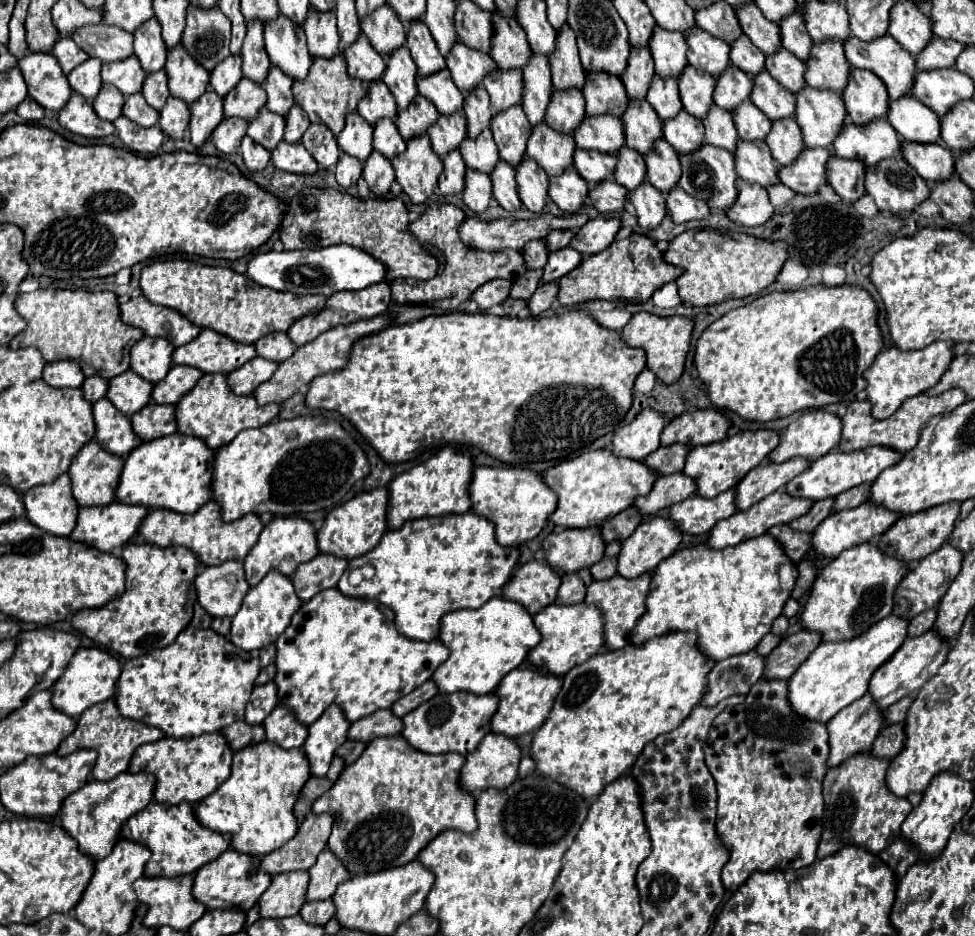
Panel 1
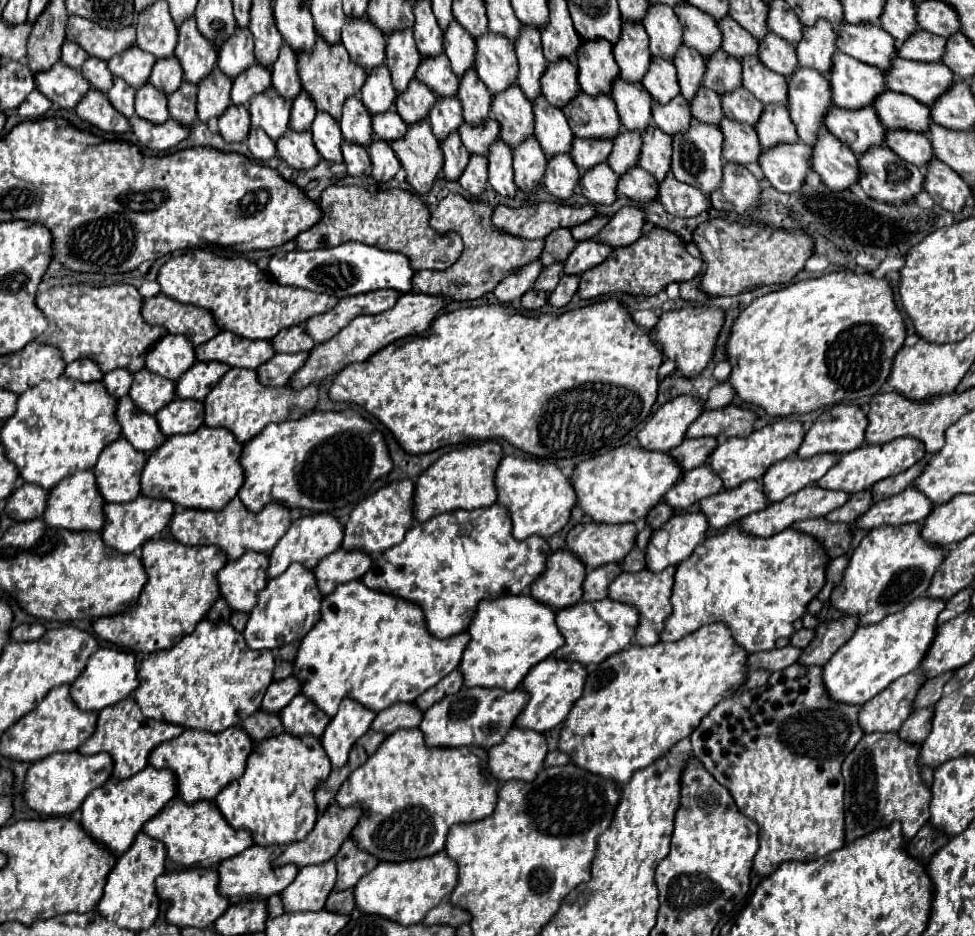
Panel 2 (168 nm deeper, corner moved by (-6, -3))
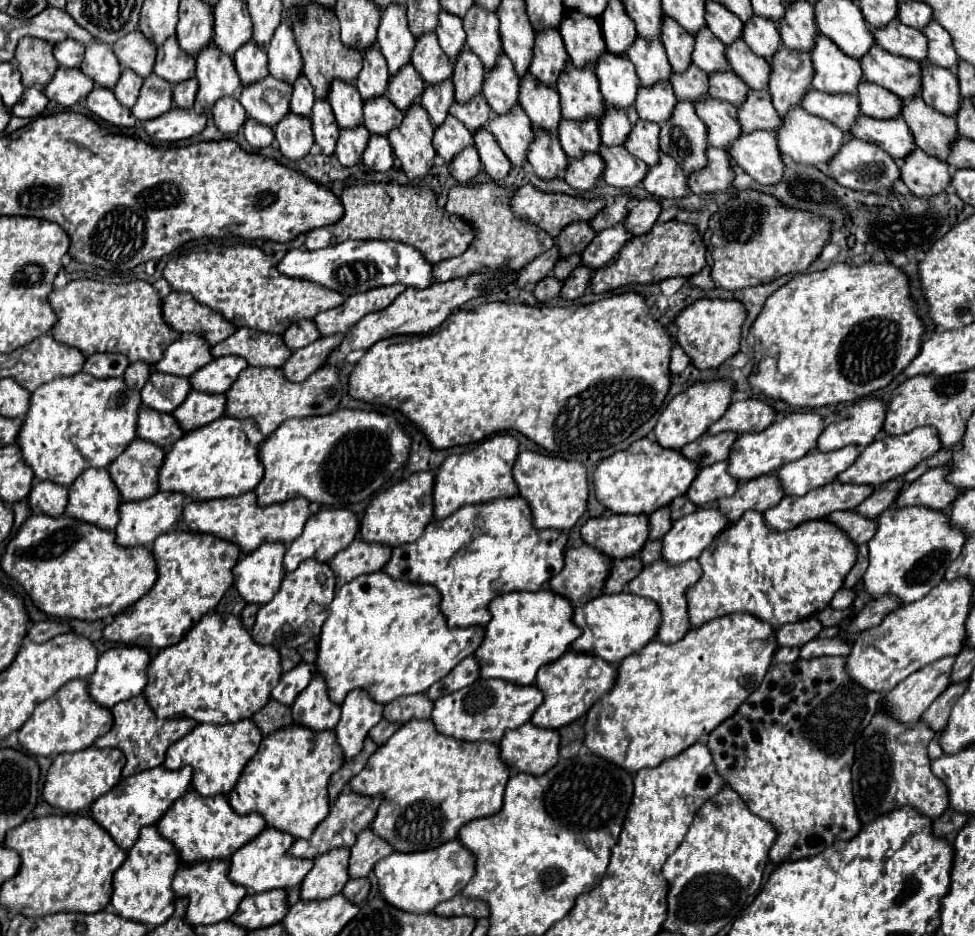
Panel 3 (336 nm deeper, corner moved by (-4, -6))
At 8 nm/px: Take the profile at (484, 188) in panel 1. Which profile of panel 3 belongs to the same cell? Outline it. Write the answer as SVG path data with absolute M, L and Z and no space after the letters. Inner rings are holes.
M466 147L450 163L450 175L454 179L462 181L462 183L466 183L468 179L472 179L480 169L482 169L482 163L480 163L480 157L478 157L476 147Z

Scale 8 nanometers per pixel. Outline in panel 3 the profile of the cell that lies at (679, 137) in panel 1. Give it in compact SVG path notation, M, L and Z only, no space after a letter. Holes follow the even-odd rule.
M664 81L664 83L654 83L654 87L640 87L634 107L640 119L662 125L666 119L670 119L676 103L678 99L672 91L672 85Z

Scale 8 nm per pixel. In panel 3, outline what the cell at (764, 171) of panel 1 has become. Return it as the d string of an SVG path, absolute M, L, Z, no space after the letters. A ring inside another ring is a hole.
M704 99L704 103L694 103L696 115L710 129L710 145L726 149L742 131L736 119L736 107L724 103L722 99Z

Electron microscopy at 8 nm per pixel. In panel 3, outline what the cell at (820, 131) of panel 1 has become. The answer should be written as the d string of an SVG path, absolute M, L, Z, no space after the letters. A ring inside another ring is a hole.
M780 47L776 57L770 61L770 97L778 115L784 115L790 107L798 105L806 91L812 87L812 61L806 51L790 51L788 47Z

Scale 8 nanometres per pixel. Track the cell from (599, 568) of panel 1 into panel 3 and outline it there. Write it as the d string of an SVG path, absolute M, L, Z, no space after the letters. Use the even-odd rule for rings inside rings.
M660 539L648 541L648 543L644 545L644 549L640 551L640 555L642 555L644 565L650 565L650 563L658 561L658 559L660 559Z

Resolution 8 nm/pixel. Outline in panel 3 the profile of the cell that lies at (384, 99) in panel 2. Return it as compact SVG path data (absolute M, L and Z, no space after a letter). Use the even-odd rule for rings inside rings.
M370 47L368 51L364 51L364 67L356 77L356 89L360 91L362 99L368 101L378 95L384 95L388 79L390 73L386 67L386 59L380 55L378 47Z

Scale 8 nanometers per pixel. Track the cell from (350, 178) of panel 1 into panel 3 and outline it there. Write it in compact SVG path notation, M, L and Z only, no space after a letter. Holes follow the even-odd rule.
M364 125L354 129L340 129L340 137L336 143L336 157L344 167L352 167L360 161L362 151L370 139L370 131Z

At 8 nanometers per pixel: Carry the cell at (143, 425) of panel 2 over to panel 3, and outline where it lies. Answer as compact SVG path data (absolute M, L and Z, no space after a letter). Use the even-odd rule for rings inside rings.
M148 407L140 409L138 437L164 447L166 441L168 441L168 437L170 437L170 445L172 445L182 435L184 435L184 431L180 431L180 427L176 427L176 419L172 419L170 413L152 411Z

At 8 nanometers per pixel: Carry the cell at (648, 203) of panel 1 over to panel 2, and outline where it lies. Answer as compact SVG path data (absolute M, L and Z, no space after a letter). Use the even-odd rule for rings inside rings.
M634 166L620 178L618 194L624 194L638 204L654 202L658 196L658 182L654 180L654 176L650 176L650 172Z

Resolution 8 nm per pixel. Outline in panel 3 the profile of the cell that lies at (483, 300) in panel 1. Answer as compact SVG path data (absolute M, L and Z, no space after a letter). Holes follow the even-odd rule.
M554 245L550 251L542 253L540 257L536 257L532 263L528 263L528 265L520 271L516 285L518 285L518 287L524 287L528 281L538 283L538 281L544 279L546 275L550 275L550 271L552 271L552 267L556 265L558 259L560 259L560 249L558 249L558 245Z

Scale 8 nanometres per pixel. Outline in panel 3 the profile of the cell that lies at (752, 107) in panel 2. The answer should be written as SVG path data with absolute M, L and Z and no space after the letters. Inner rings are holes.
M716 71L716 75L710 75L708 93L716 99L724 99L738 107L746 99L748 85L742 83L734 71Z

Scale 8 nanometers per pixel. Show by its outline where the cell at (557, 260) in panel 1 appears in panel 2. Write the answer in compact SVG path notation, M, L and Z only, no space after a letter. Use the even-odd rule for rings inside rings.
M594 238L578 242L578 246L574 248L574 252L564 262L564 274L580 276L582 272L586 272L586 270L598 266L600 262L604 262L610 252L612 252L610 246L600 244Z

